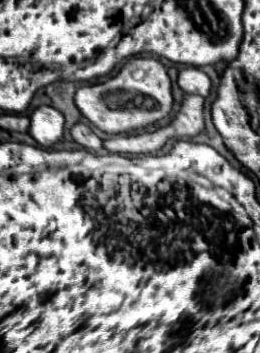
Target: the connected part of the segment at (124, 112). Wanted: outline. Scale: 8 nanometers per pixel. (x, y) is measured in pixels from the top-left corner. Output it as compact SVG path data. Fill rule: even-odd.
M131 58L123 68L105 82L83 86L75 92L75 104L81 114L107 134L121 134L145 128L171 112L171 80L165 66L155 58Z

